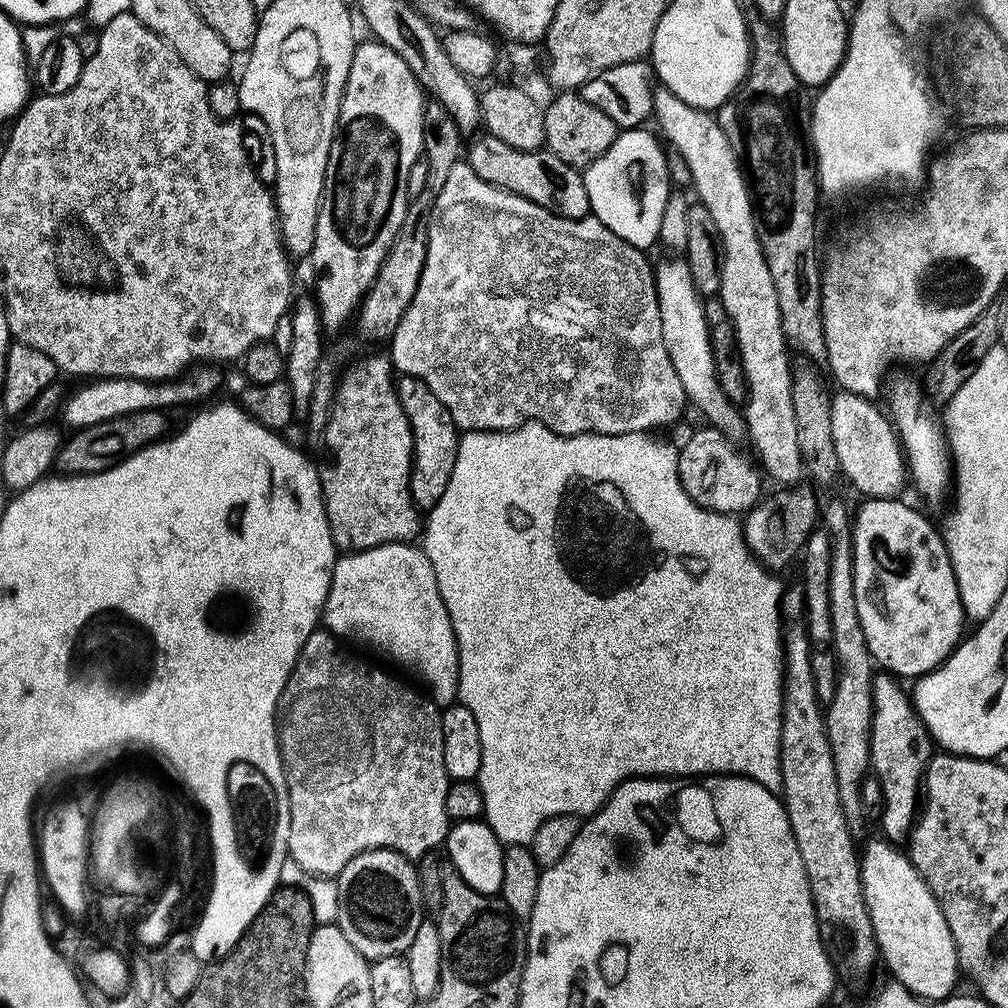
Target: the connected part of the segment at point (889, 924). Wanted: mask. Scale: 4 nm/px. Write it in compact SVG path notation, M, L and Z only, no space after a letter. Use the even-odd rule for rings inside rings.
M887 839L872 840L868 849L863 849L860 861L860 877L864 887L864 901L870 914L870 922L874 926L876 941L880 947L883 967L888 967L894 980L912 991L913 996L921 1000L944 1000L953 995L958 973L956 947L950 934L950 926L946 926L946 918L938 906L932 891L912 865L911 859L900 852L895 852L893 845Z

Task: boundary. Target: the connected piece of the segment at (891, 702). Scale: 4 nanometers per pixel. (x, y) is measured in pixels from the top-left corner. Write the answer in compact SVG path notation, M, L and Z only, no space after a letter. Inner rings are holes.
M880 674L872 682L871 771L880 781L884 795L880 824L889 841L907 841L918 819L918 805L922 800L922 781L928 771L928 761L934 755L934 744L920 719L913 701L899 688L891 675Z

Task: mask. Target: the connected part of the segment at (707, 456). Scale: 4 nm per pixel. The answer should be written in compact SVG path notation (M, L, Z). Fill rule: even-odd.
M703 426L678 448L678 474L686 494L711 512L747 514L762 499L761 473L755 472L747 458L737 450L737 445L718 429ZM760 475L760 476L759 476Z

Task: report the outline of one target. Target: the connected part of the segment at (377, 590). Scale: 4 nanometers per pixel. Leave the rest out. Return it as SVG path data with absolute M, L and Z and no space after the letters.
M408 542L399 544L383 544L377 548L363 548L360 552L349 551L341 555L336 563L332 565L332 581L328 597L324 603L322 613L322 624L327 631L341 641L353 640L356 644L361 644L364 648L373 648L376 652L385 652L394 663L400 668L405 668L412 676L417 676L425 684L427 695L433 704L437 706L447 706L455 704L458 700L458 682L460 681L460 659L458 658L458 646L456 645L456 635L454 626L450 622L450 614L446 614L446 606L442 602L442 594L438 590L438 582L434 578L434 570L430 566L428 556L419 547L413 546Z

